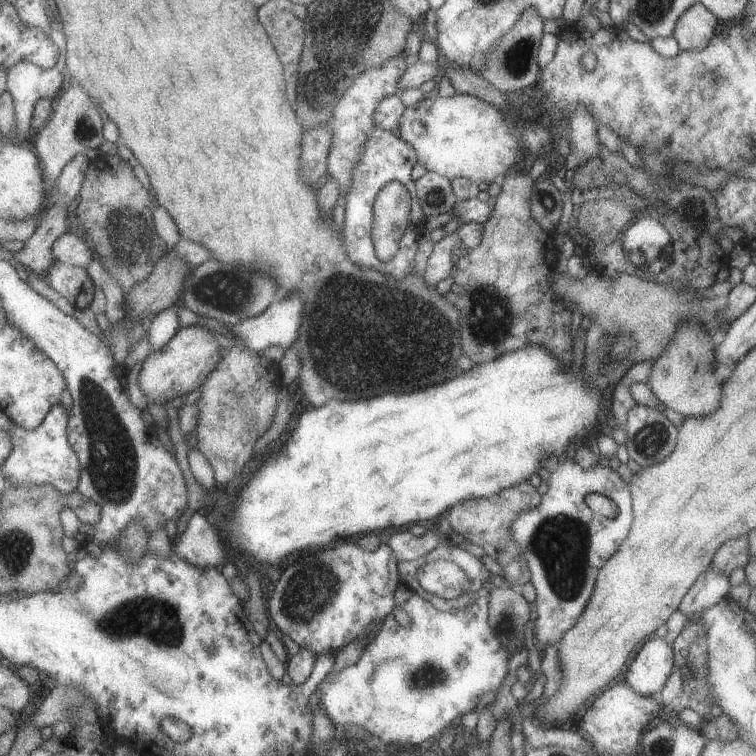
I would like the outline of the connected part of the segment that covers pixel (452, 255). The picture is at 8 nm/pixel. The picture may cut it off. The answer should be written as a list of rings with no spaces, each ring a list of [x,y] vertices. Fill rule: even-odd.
[[[455,232],[435,242],[422,275],[427,286],[436,286],[440,280],[451,276],[451,272],[455,270],[455,261],[464,253],[463,244]]]

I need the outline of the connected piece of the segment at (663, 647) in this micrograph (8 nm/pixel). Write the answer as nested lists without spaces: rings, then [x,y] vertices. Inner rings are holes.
[[[649,637],[620,678],[636,694],[651,696],[661,691],[672,667],[672,644],[665,642],[664,638]]]

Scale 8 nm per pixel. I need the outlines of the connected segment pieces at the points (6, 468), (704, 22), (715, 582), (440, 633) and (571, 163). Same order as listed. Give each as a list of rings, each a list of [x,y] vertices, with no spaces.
[[[60,403],[51,410],[39,429],[25,430],[17,425],[13,426],[10,431],[13,452],[1,469],[5,479],[11,480],[15,486],[53,484],[65,494],[78,491],[81,464],[68,438],[69,422],[70,414],[67,412],[67,406]]]
[[[698,1],[683,12],[677,22],[673,34],[680,51],[700,50],[715,35],[715,26],[720,21]]]
[[[709,564],[707,570],[699,574],[691,589],[681,598],[678,610],[687,619],[699,615],[726,597],[729,588],[729,578],[719,570],[715,570],[713,564]]]
[[[477,586],[476,591],[473,604],[445,611],[439,611],[412,593],[400,606],[410,620],[408,626],[401,626],[397,618],[389,614],[359,660],[353,666],[327,674],[319,684],[317,694],[327,716],[339,729],[359,726],[373,734],[373,737],[378,737],[383,745],[385,742],[391,742],[391,746],[403,742],[403,746],[411,748],[409,744],[421,744],[423,740],[439,734],[445,726],[456,725],[462,715],[476,708],[482,694],[498,690],[508,674],[509,652],[503,650],[505,646],[495,636],[494,625],[487,624],[489,590]]]
[[[577,106],[569,120],[569,154],[563,160],[567,160],[567,168],[577,168],[589,158],[597,156],[599,152],[599,140],[596,123],[593,121],[589,110],[583,106]]]

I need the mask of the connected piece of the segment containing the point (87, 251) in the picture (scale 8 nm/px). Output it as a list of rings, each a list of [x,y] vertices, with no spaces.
[[[63,234],[53,246],[56,261],[79,268],[87,268],[89,262],[96,258],[92,243],[85,236]]]

